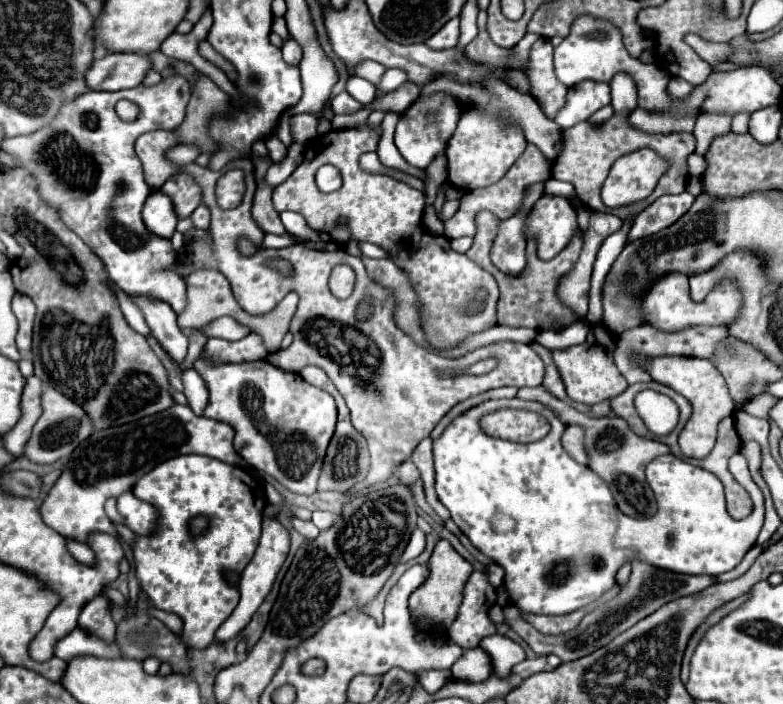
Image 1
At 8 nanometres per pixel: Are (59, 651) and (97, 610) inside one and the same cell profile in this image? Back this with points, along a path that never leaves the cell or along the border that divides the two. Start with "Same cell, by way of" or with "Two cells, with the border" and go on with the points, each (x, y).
Two cells, with the border (79, 626), (81, 630), (87, 631), (89, 634), (94, 635), (94, 637), (101, 639), (104, 643), (112, 644), (113, 642), (115, 642)

